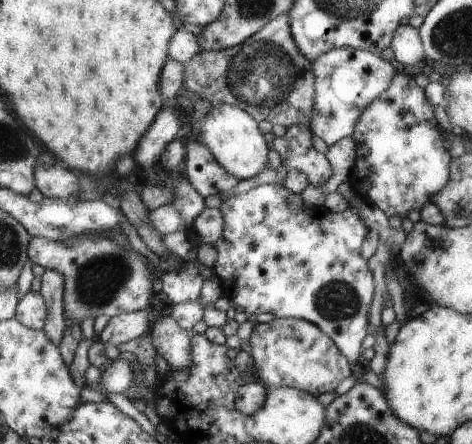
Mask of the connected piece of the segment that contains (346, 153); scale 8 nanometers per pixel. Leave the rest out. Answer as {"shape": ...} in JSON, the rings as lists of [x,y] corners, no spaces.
{"shape":[[[352,136],[341,138],[335,145],[329,147],[326,156],[333,164],[334,174],[325,183],[327,193],[336,192],[337,187],[343,182],[349,181],[349,177],[355,167],[357,159],[357,147]]]}

